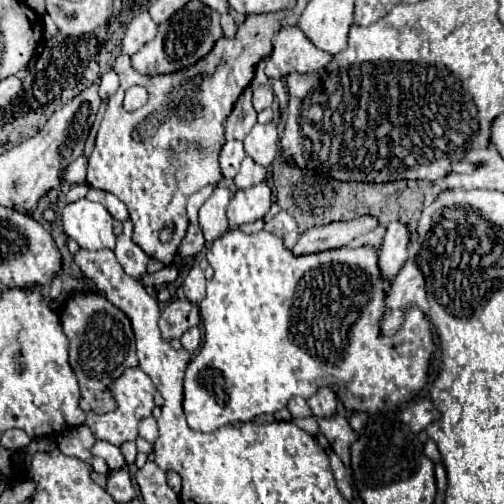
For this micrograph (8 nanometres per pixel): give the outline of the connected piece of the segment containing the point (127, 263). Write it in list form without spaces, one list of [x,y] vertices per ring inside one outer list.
[[[127,220],[123,226],[125,228],[123,228],[123,232],[121,232],[121,236],[117,238],[117,244],[115,244],[117,262],[121,264],[125,274],[129,274],[133,278],[141,278],[145,274],[149,256],[131,240],[131,234],[133,234],[131,220]]]

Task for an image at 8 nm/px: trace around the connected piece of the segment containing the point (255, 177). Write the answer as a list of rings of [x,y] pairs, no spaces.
[[[249,156],[243,160],[241,164],[241,170],[239,174],[235,176],[235,186],[239,190],[245,190],[245,188],[251,188],[255,184],[261,184],[267,176],[267,170],[263,166],[257,166]]]

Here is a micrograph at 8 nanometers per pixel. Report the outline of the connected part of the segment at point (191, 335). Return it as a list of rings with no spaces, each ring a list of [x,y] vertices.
[[[189,328],[183,336],[181,336],[181,344],[185,350],[189,352],[195,352],[201,344],[201,330],[199,328]]]

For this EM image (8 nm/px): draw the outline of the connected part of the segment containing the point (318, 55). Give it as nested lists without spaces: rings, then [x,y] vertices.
[[[299,26],[281,28],[273,38],[273,52],[267,58],[267,77],[281,78],[291,72],[313,72],[327,66],[329,54],[315,48],[313,42],[307,40],[309,38],[301,32]]]

